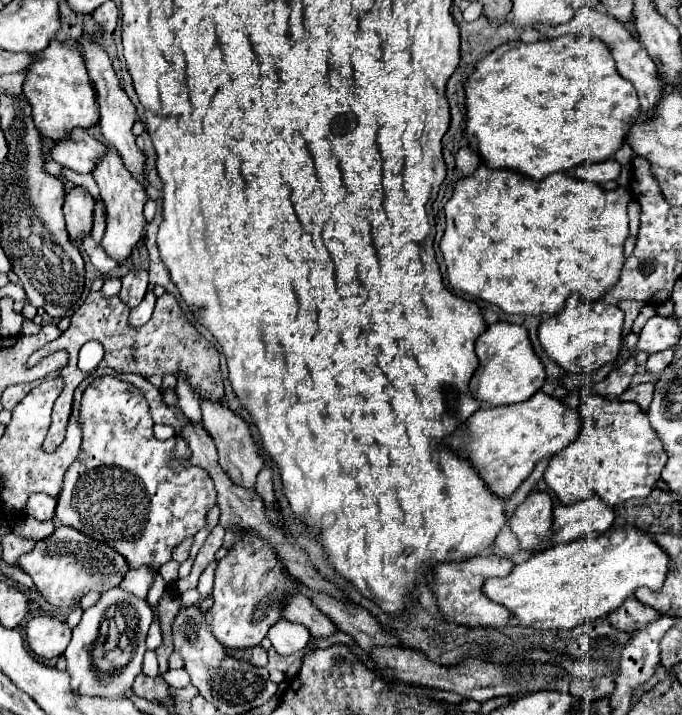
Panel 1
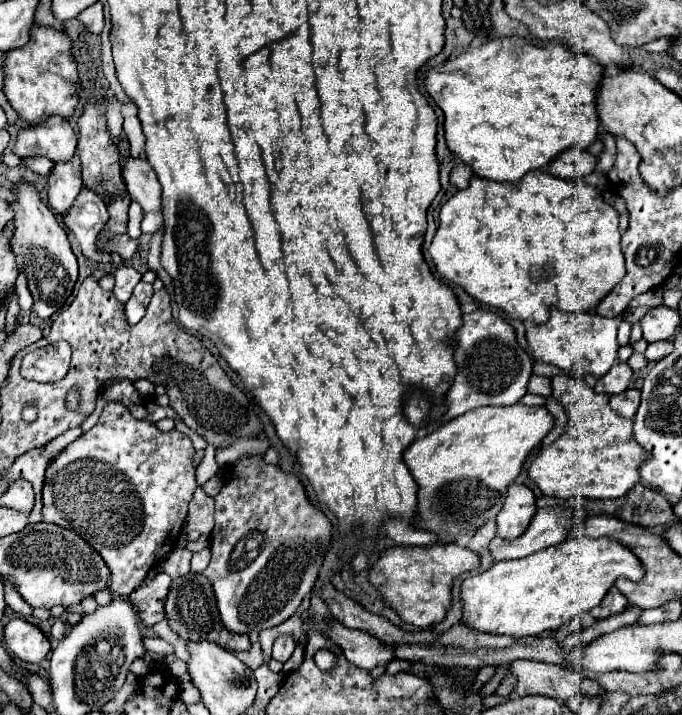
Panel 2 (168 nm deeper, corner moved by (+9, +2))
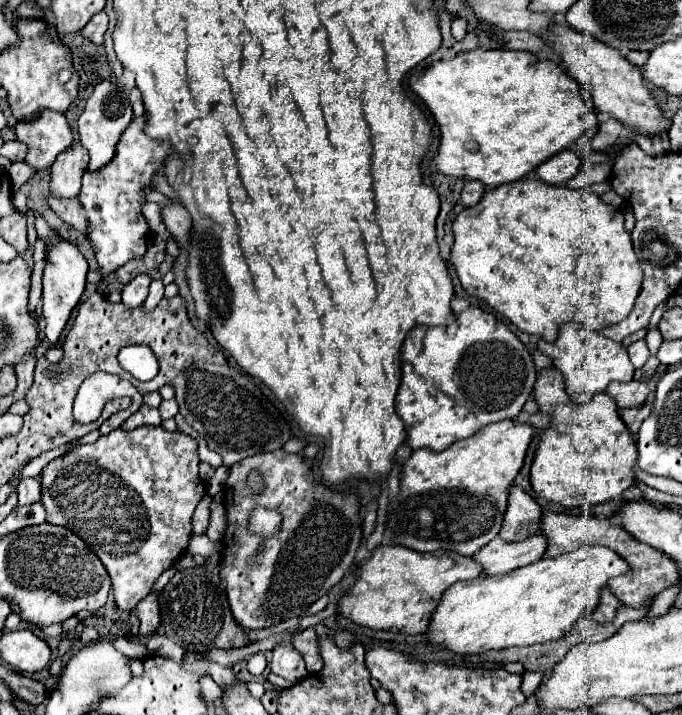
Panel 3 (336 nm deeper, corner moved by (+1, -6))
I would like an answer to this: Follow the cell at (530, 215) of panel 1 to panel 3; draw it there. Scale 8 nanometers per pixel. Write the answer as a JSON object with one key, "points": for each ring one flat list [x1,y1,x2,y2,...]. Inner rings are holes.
{"points":[[538,178,502,184,502,186,494,188,494,190,488,190,478,204,474,204,470,208,464,208,456,216,456,220,452,224,452,232,454,232,456,242,454,242,452,250,450,250,450,264,454,266,462,288,470,296,476,296,476,298,484,300,492,310,496,310,498,314,508,318,522,332,540,334,548,342,556,340,558,326,564,324,564,322,578,322,578,324,588,326,592,330,602,330,604,326,622,320,622,316,626,316,630,312,630,308,634,306,634,300,636,300,636,296,640,292,640,286,642,286,642,270,640,270,638,260,634,256,632,238,624,228,624,214,618,208,612,208,610,204,606,204,600,196,596,196,590,190,572,190,572,188,566,188,566,186,550,186,550,184,546,184,546,182,538,180]]}

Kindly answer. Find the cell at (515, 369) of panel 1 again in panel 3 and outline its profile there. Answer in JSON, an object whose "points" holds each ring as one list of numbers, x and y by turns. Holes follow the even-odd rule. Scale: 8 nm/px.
{"points":[[470,306,456,314,456,322,450,326,418,326,402,346,402,384,396,396,396,414,404,420,408,432,406,444,412,450,430,448,438,452,456,440,472,436,490,422,516,418,532,394,534,382,536,366,532,354,502,320,482,308]]}

